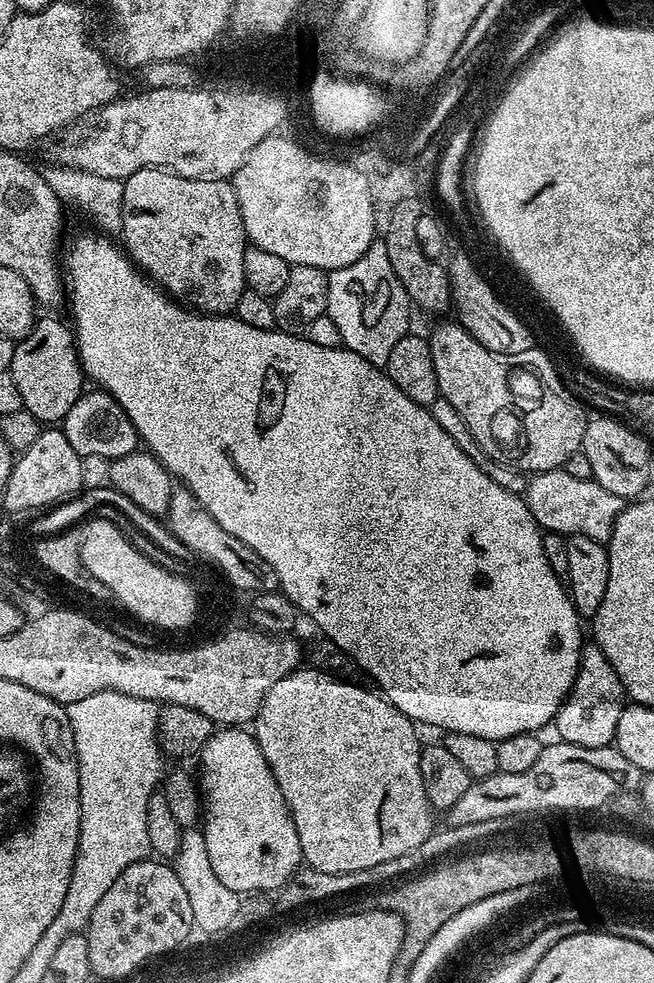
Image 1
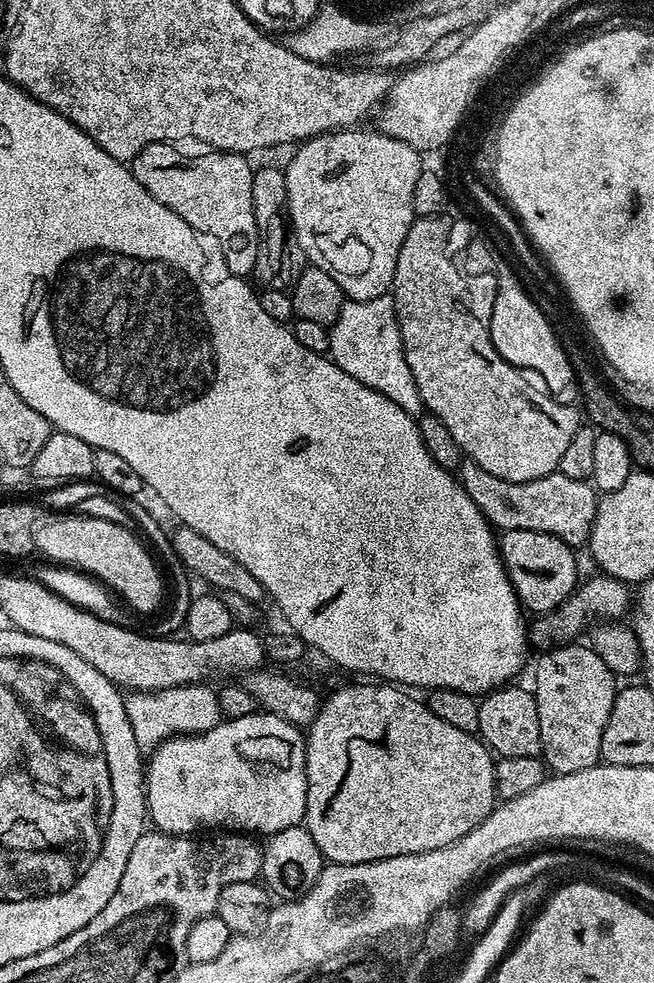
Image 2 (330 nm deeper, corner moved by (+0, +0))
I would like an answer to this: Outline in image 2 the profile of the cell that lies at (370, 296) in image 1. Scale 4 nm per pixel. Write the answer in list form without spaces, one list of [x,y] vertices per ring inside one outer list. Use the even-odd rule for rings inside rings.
[[[391,295],[369,300],[348,300],[342,306],[338,318],[330,325],[328,337],[330,338],[328,347],[330,359],[339,368],[346,370],[346,374],[350,374],[350,378],[358,378],[358,382],[378,390],[378,394],[386,394],[386,398],[390,398],[390,402],[402,406],[402,410],[406,410],[411,416],[419,417],[425,411],[422,398],[418,394],[418,382],[414,382],[414,374],[410,374],[410,366],[406,366],[402,334]]]

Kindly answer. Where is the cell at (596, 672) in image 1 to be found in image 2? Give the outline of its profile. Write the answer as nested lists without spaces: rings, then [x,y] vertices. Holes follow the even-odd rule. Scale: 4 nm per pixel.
[[[564,642],[561,648],[552,646],[536,664],[536,688],[534,695],[538,706],[538,730],[542,734],[540,751],[542,759],[549,769],[556,774],[574,774],[578,770],[593,768],[600,760],[602,730],[610,722],[610,710],[614,710],[614,698],[618,691],[618,677],[594,654],[587,643]]]

